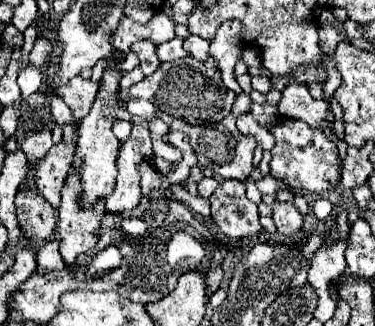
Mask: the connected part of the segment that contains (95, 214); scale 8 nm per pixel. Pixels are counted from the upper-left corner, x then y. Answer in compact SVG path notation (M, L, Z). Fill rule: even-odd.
M69 174L69 178L65 180L65 186L61 190L61 210L59 210L59 222L57 222L57 228L59 228L59 238L61 238L61 246L59 246L59 254L65 262L65 268L71 270L73 274L73 268L75 268L75 260L79 254L95 248L97 244L97 234L99 234L99 228L101 228L101 218L105 214L105 202L97 202L97 206L93 206L91 210L79 210L79 178L77 174Z

